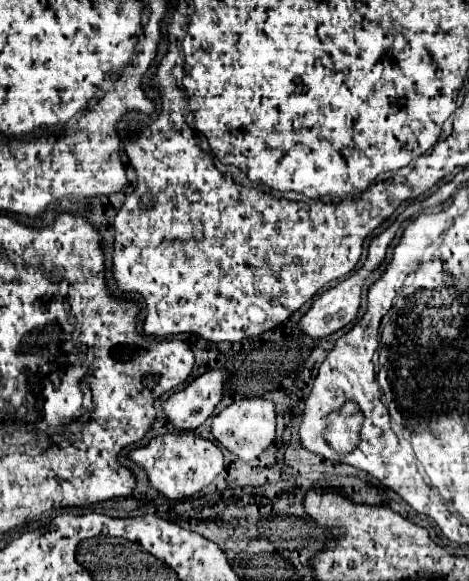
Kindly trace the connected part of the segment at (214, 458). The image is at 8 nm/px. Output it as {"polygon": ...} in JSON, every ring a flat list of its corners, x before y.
{"polygon":[[193,433,155,437,145,447,133,449,129,453,129,459,133,463,137,463,139,467,143,467,143,471,147,473,149,485,155,491,159,491,161,495,165,495,167,499,187,499,187,497,193,497,203,487,213,483,213,479,225,467,221,449,213,441,209,441,209,439,201,437,201,435,193,435]]}

